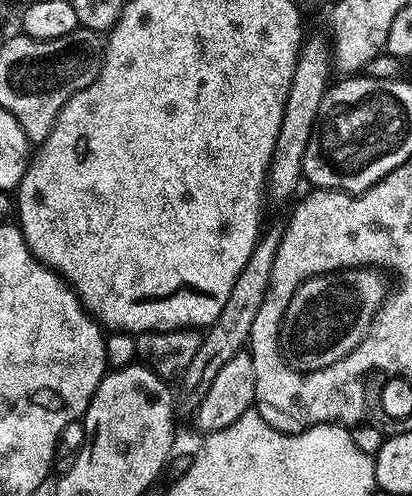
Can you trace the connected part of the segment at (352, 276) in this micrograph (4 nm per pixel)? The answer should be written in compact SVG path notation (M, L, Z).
M372 266L342 267L339 271L327 271L322 275L311 277L291 297L281 322L281 354L298 371L318 371L327 365L335 365L347 353L354 351L367 337L373 324L373 318L387 300L385 279L380 270Z

